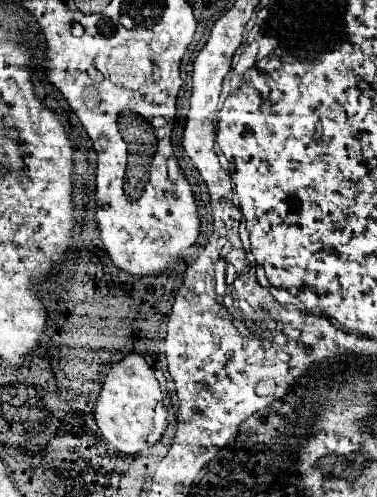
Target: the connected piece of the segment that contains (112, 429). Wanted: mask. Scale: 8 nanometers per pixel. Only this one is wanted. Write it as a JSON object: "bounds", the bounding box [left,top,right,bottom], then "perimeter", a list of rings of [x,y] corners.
{"bounds":[94,354,168,454],"perimeter":[[[126,354],[120,362],[110,366],[102,390],[96,398],[94,420],[102,436],[124,454],[138,454],[160,442],[168,428],[168,408],[164,404],[154,370],[142,354]]]}

